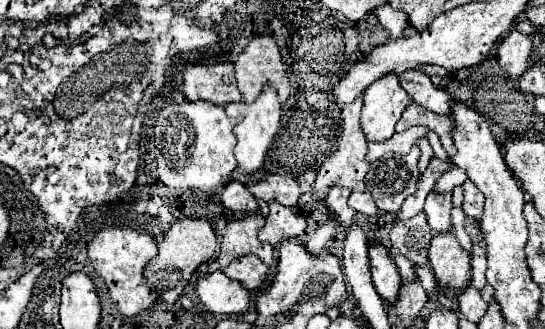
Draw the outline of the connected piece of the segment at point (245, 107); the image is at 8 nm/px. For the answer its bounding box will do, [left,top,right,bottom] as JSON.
[226,86,282,174]

